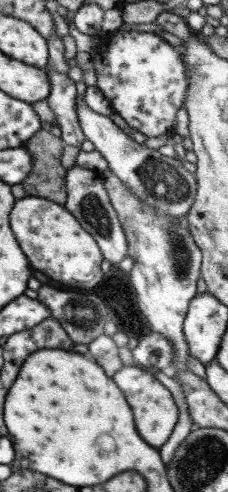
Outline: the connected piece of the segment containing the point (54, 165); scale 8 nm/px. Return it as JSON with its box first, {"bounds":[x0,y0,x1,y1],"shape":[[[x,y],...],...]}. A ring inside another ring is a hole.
{"bounds":[21,128,67,205],"shape":[[[41,128],[22,146],[30,151],[33,165],[30,175],[21,182],[25,192],[64,205],[67,170],[61,166],[65,146],[62,138]]]}

